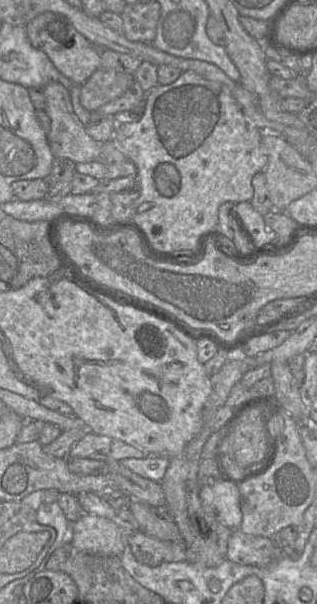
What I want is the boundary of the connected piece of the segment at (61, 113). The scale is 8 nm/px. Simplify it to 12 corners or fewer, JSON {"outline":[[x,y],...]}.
{"outline":[[43,87],[54,158],[101,160],[101,144],[74,113],[70,91]]}

